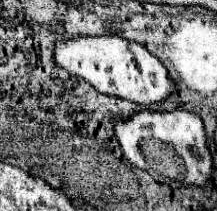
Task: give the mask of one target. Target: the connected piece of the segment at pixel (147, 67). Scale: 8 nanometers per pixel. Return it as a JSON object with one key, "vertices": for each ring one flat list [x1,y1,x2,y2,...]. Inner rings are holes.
{"vertices":[[76,37,64,43,56,43,54,51,56,63,70,73,84,77,100,93,128,99,142,107,160,103,176,91,176,81,170,79,168,69,158,57,154,57,146,47,122,39,122,37]]}

